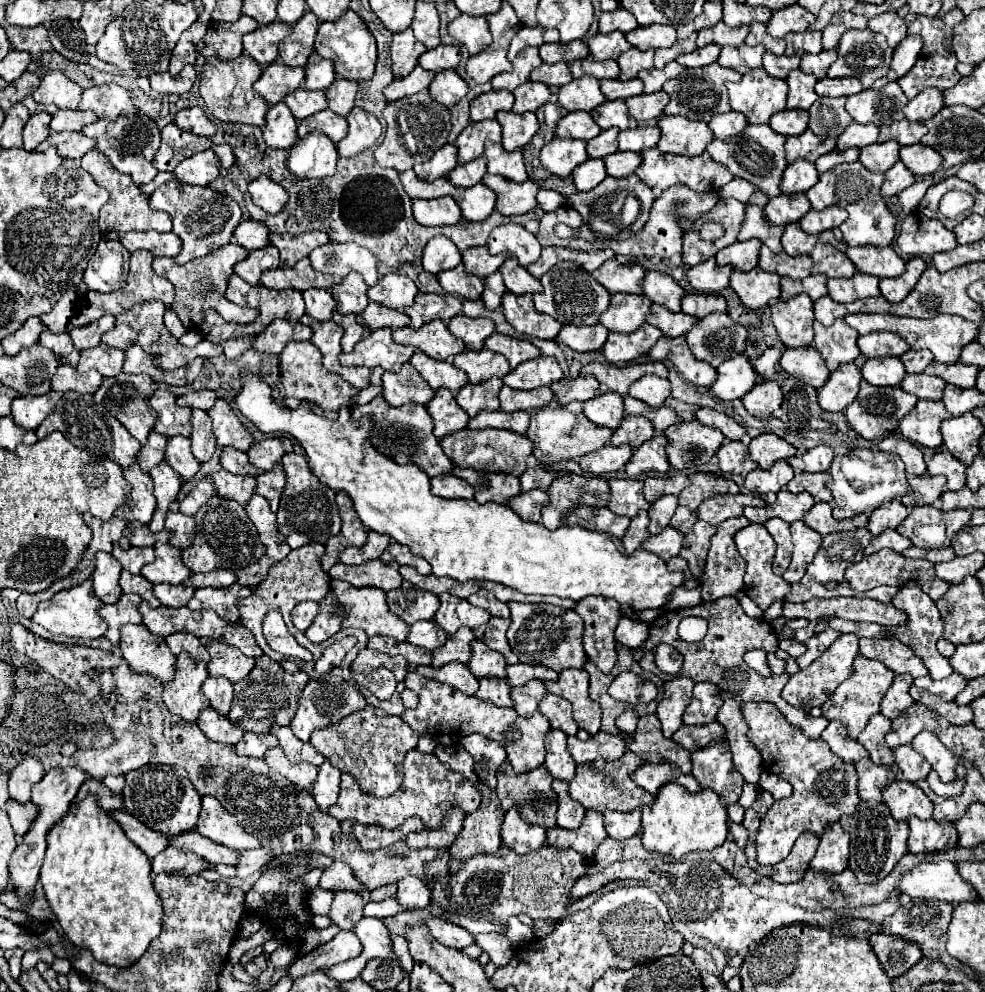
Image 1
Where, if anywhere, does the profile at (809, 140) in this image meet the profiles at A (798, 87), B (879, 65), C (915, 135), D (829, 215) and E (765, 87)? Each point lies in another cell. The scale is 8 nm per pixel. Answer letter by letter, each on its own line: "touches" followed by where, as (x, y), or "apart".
A: apart
B: apart
C: apart
D: apart
E: apart

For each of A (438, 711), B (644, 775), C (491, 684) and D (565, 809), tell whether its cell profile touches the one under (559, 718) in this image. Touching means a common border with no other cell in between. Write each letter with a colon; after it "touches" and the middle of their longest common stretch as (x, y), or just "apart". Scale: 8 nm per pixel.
A: touches (546, 718)
B: apart
C: apart
D: apart

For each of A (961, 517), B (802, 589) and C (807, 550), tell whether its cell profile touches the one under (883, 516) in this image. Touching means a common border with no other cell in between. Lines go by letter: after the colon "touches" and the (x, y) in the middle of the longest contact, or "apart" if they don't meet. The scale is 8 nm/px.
A: touches (902, 520)
B: touches (869, 531)
C: apart

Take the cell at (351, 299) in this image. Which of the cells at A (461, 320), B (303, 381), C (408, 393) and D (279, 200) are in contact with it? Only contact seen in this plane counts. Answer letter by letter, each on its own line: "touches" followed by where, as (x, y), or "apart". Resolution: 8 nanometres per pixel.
A: apart
B: apart
C: apart
D: apart

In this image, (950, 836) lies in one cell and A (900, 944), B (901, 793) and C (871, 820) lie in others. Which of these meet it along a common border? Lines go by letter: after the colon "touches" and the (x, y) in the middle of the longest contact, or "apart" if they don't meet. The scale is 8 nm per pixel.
A: apart
B: touches (919, 817)
C: touches (908, 836)

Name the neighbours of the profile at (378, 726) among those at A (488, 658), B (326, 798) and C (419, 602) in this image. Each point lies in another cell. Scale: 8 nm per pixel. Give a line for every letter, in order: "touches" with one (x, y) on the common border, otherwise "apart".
A: apart
B: touches (334, 765)
C: apart

